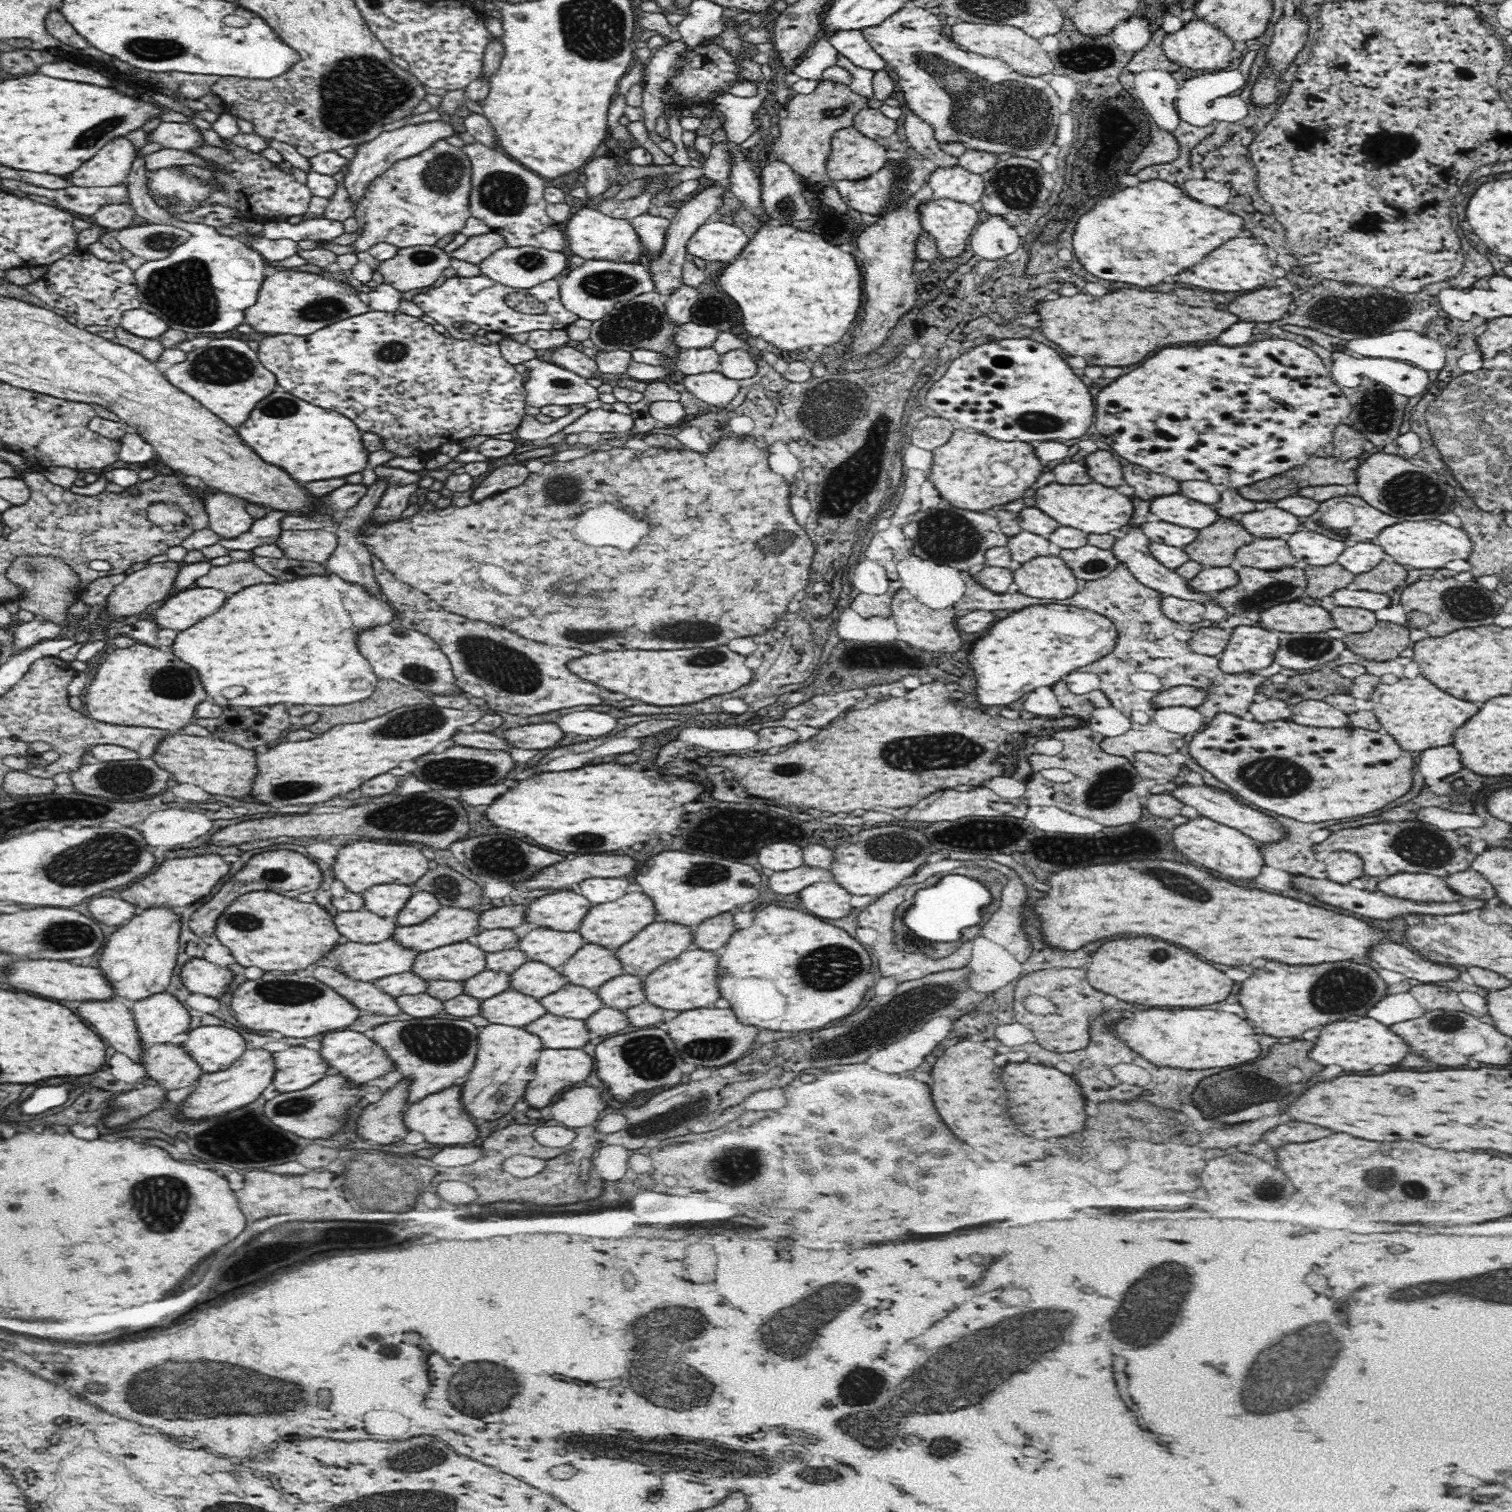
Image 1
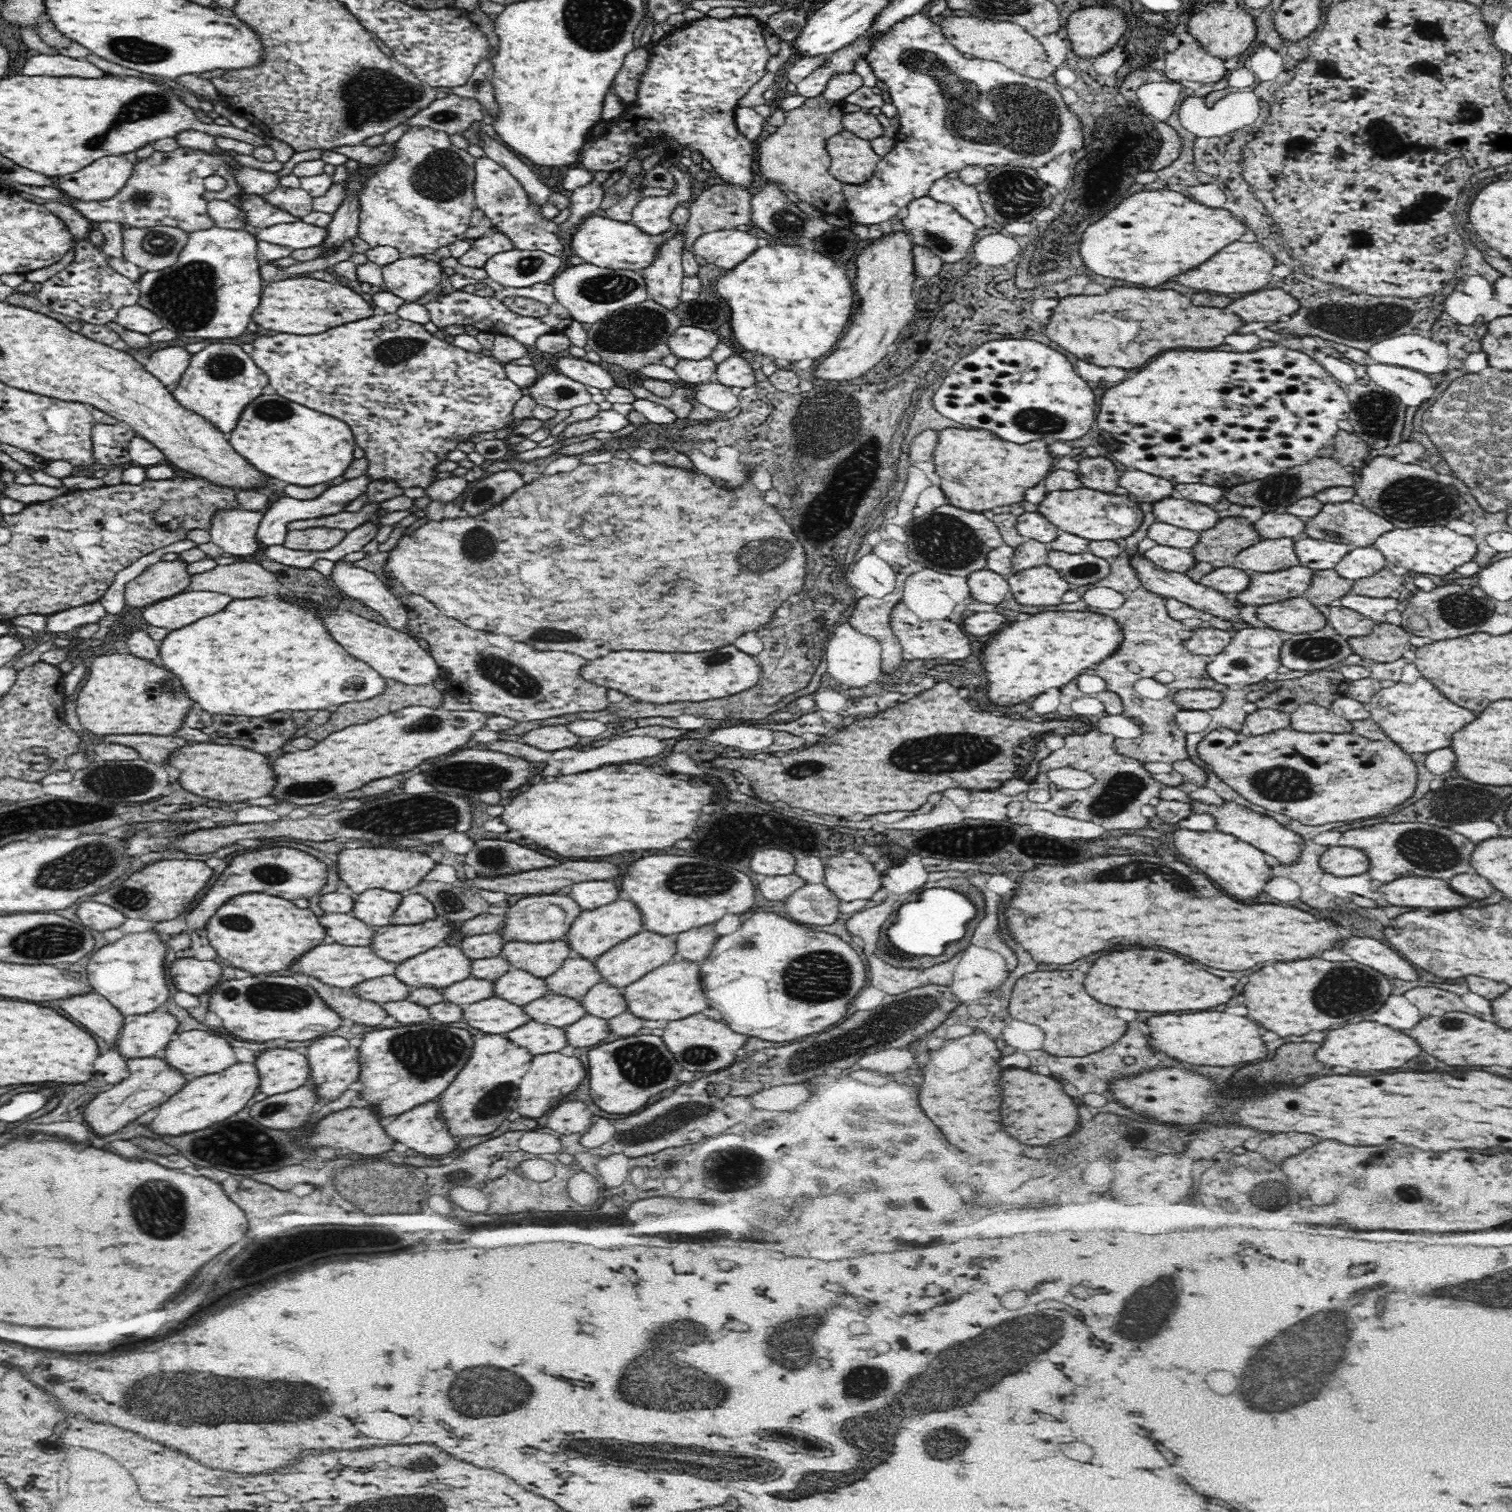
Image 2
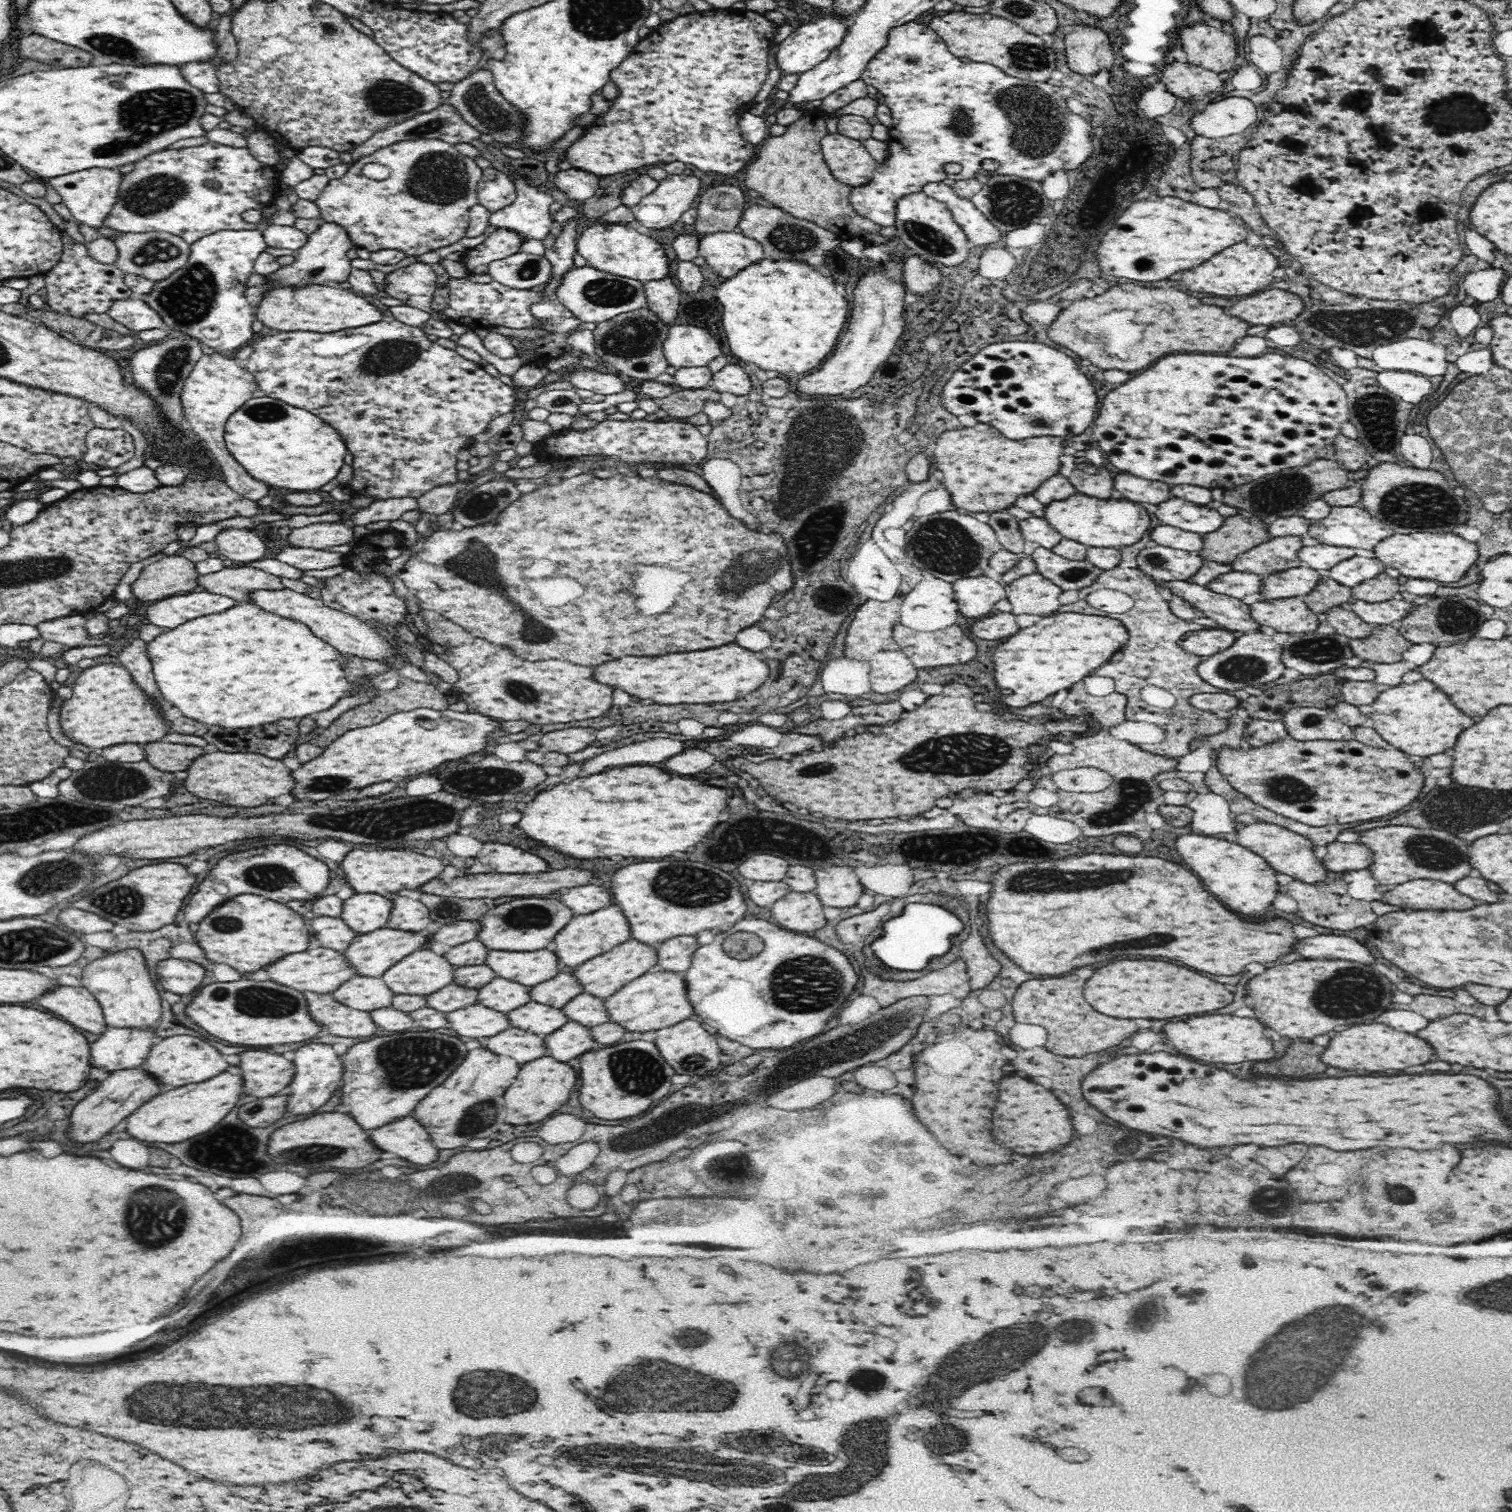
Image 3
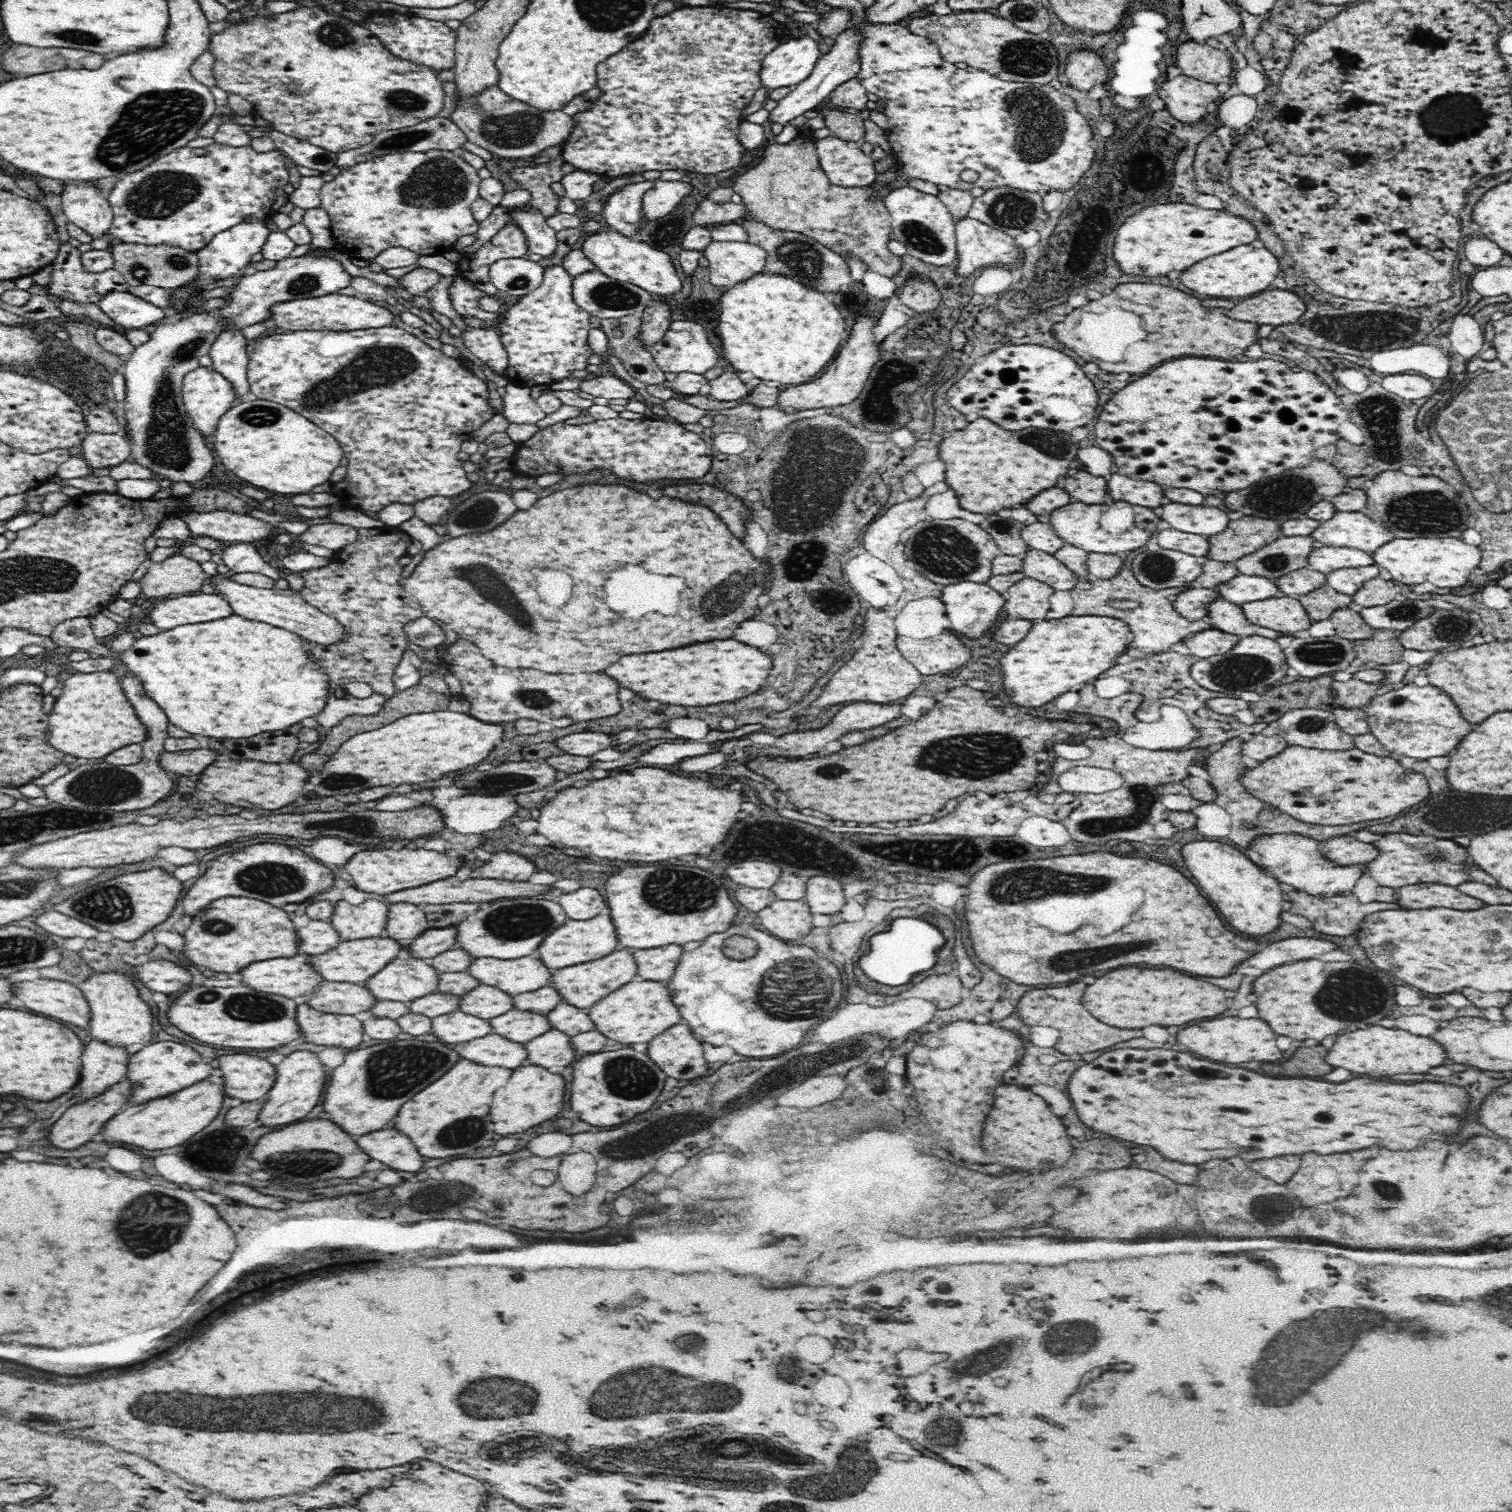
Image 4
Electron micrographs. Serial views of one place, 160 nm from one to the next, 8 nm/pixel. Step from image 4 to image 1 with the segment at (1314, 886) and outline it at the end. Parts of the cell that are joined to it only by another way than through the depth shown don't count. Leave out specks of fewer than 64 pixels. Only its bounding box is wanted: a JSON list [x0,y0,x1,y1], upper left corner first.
[1171,783,1286,844]

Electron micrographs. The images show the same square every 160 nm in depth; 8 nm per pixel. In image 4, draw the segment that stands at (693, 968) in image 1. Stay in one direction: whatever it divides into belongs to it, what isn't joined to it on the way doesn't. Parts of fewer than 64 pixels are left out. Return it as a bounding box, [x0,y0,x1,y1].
[589,980,680,1044]

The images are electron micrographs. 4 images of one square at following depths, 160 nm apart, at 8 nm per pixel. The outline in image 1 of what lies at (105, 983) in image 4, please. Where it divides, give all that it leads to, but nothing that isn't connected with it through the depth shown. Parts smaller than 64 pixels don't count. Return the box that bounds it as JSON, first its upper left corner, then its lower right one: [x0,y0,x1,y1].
[98,905,180,1004]

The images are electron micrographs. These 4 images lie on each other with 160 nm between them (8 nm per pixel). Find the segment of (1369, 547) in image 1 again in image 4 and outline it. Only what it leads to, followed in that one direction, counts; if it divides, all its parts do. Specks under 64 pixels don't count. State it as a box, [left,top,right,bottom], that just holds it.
[1327,566,1378,596]

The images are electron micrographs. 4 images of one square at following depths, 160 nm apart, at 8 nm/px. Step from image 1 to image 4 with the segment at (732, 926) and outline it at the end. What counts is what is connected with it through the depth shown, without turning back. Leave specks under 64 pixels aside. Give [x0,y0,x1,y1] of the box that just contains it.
[635,944,683,982]

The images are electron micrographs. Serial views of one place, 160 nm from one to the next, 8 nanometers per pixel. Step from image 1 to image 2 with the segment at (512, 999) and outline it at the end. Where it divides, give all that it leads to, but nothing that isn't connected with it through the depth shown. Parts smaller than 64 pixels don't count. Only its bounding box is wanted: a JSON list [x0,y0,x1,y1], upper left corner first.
[462,996,531,1033]

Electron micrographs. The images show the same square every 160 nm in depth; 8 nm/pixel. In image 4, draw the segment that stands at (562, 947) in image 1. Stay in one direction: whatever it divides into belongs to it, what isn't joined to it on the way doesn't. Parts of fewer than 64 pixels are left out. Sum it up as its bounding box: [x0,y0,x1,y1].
[466,955,553,997]

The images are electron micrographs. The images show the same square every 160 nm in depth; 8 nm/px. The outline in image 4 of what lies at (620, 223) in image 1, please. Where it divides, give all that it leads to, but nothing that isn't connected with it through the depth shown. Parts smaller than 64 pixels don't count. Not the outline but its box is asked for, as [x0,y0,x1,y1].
[581,230,682,296]

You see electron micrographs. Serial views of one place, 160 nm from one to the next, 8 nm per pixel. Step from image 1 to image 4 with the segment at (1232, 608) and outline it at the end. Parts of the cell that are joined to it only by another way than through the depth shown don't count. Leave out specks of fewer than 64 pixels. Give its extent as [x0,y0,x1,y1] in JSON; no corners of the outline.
[1274,567,1327,597]

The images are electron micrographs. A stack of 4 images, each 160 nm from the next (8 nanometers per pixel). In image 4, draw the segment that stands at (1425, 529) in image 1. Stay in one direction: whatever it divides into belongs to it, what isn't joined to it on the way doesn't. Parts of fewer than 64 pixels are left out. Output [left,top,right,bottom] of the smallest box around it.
[1371,538,1481,588]

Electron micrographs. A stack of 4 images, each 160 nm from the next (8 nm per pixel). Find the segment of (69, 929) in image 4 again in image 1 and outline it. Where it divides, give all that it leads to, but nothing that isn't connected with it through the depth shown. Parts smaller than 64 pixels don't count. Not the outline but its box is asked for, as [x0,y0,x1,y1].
[87,896,136,927]

